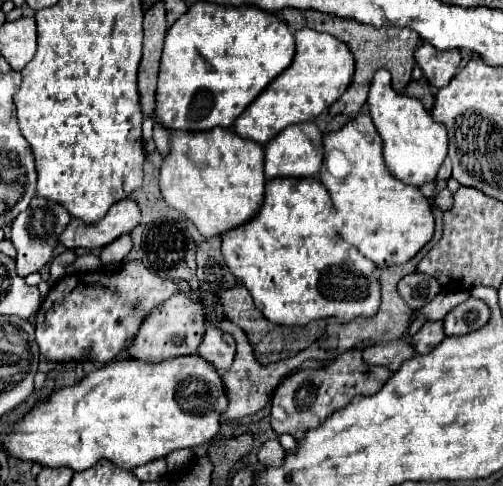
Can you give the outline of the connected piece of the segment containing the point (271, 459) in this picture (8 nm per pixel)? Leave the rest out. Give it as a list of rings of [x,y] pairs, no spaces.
[[[276,439],[264,443],[258,451],[258,463],[264,469],[266,467],[280,467],[284,463],[284,457],[286,457],[286,453],[284,453],[282,445]]]

